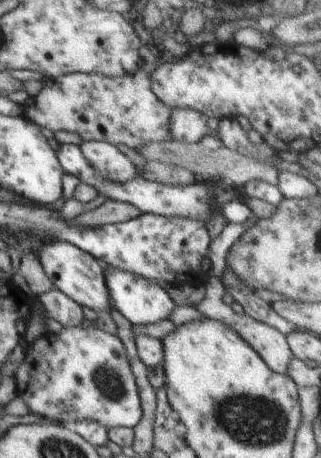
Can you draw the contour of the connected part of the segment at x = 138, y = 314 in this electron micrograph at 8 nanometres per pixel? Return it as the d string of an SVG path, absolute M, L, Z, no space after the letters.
M109 266L105 273L105 283L109 290L113 307L132 324L157 323L166 320L174 309L174 301L155 280L138 276L130 271Z

